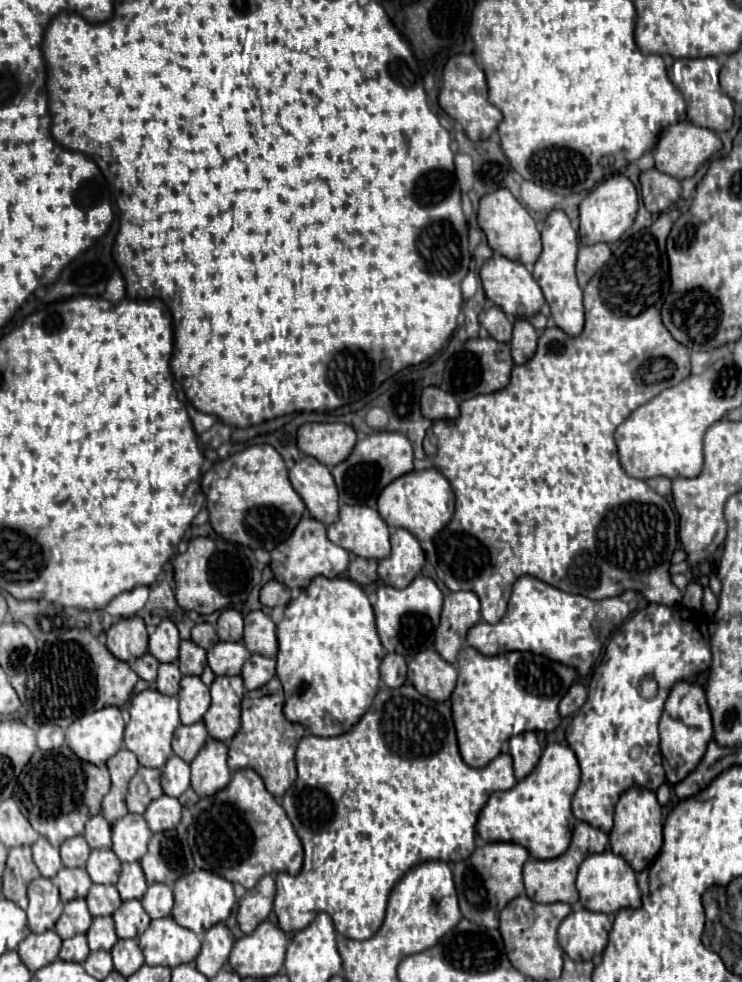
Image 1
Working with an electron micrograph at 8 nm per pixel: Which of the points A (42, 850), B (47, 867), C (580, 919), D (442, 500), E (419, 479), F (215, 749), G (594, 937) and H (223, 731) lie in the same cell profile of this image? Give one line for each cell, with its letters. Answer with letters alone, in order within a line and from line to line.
A B
C G
D E
F
H

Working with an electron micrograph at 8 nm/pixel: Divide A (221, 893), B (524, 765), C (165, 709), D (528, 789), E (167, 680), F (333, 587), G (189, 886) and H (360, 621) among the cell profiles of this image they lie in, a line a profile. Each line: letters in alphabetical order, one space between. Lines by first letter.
A G
B
C
D
E
F H

